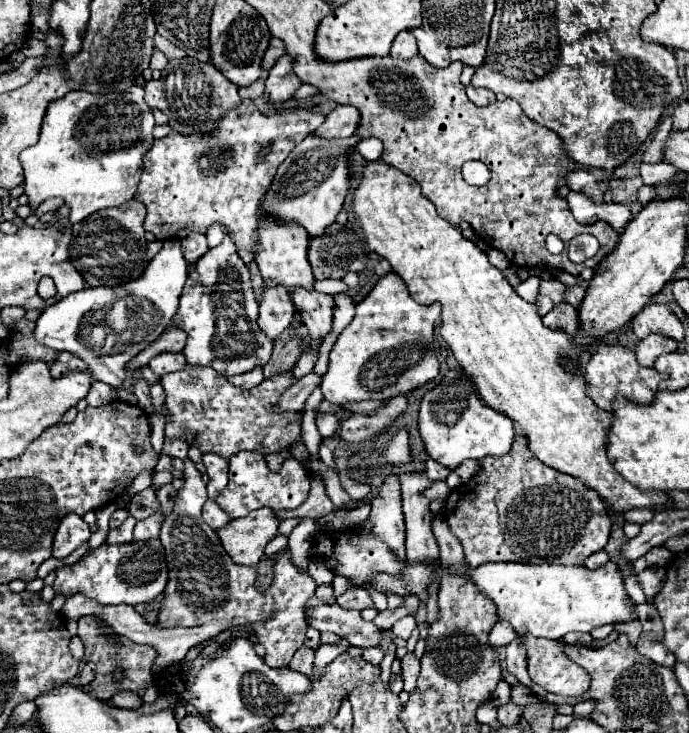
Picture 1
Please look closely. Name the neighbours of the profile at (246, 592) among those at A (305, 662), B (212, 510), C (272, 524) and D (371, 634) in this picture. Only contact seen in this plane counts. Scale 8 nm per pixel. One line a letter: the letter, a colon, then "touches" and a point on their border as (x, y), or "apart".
A: touches (294, 653)
B: touches (204, 519)
C: touches (230, 555)
D: touches (306, 610)

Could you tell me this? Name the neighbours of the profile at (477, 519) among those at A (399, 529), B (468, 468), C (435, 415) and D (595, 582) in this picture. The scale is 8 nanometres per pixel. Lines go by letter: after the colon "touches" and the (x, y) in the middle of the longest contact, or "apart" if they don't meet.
A: apart
B: touches (473, 474)
C: touches (503, 454)
D: touches (525, 562)

